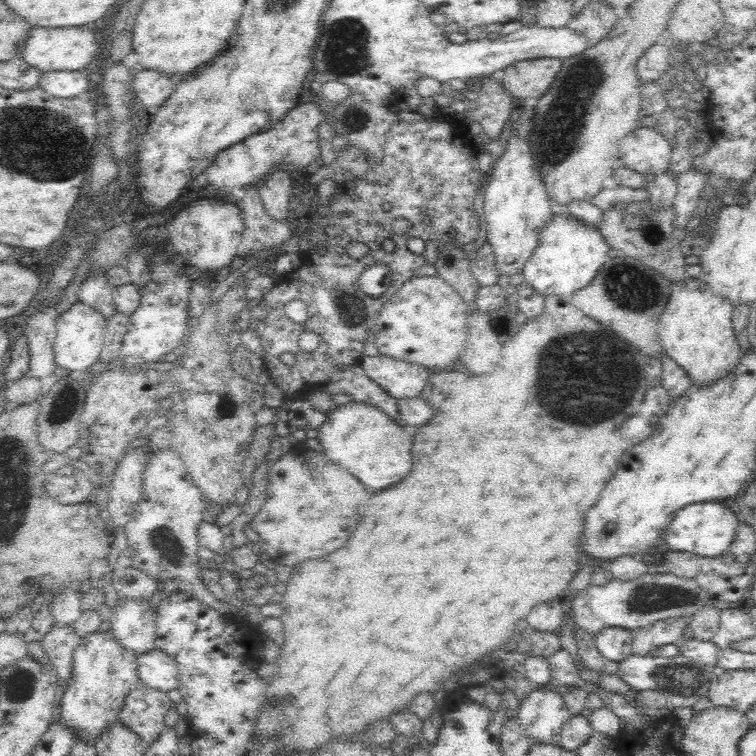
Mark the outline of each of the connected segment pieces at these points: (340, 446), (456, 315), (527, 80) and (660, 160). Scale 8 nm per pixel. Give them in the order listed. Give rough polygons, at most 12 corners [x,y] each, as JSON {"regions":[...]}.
{"regions":[[[335,405],[324,454],[368,492],[410,472],[412,434],[374,405]],[[415,276],[373,328],[380,354],[446,368],[467,340],[468,304]],[[540,58],[504,68],[513,98],[550,91],[562,59]],[[636,127],[619,142],[619,162],[636,172],[667,170],[672,143],[662,127]]]}

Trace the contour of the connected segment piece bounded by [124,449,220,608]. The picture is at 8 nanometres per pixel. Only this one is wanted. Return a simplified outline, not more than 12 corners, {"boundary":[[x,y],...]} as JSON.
{"boundary":[[154,450],[124,526],[133,568],[206,606],[208,503],[178,453]]}

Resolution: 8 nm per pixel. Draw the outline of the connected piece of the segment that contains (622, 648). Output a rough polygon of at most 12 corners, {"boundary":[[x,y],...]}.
{"boundary":[[604,627],[594,635],[598,652],[619,663],[632,655],[628,628]]}

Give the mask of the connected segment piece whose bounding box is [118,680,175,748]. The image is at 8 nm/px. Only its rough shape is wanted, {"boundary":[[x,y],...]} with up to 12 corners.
{"boundary":[[137,680],[118,720],[148,748],[175,707]]}

